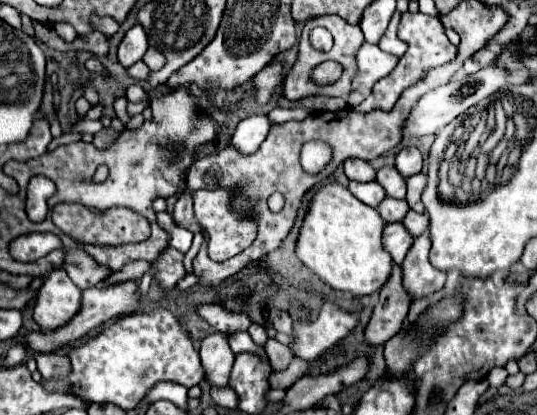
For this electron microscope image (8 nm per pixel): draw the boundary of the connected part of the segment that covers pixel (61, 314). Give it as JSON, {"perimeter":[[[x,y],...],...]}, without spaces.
{"perimeter":[[[63,268],[51,270],[43,280],[33,308],[33,318],[41,330],[55,330],[79,310],[81,290],[75,288]]]}

